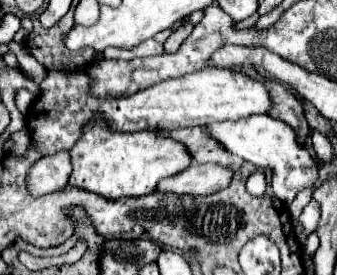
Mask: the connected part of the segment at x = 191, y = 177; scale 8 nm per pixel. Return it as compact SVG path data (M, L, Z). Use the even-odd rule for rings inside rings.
M192 162L186 170L162 178L158 182L158 192L162 194L190 194L190 196L206 196L220 192L230 184L232 172L218 164L196 164Z

